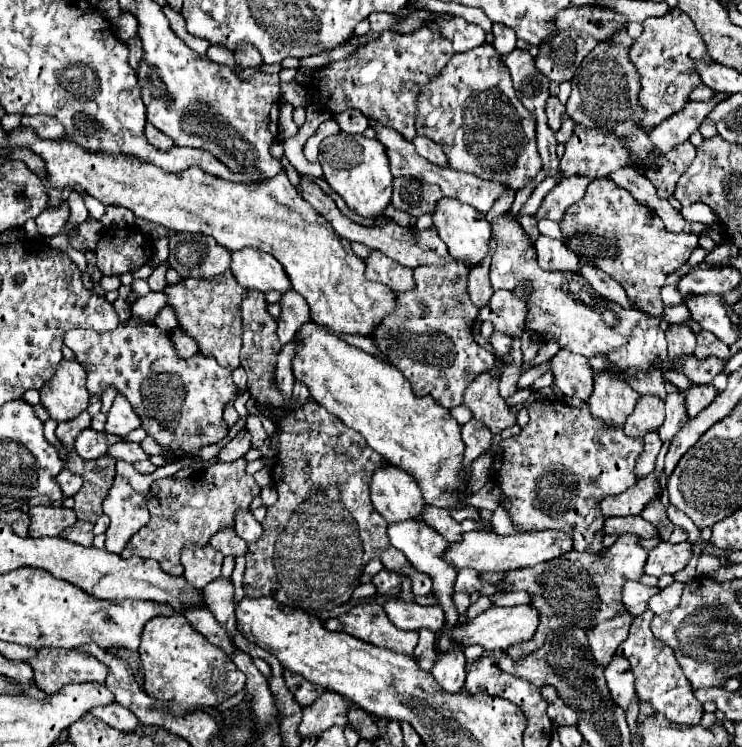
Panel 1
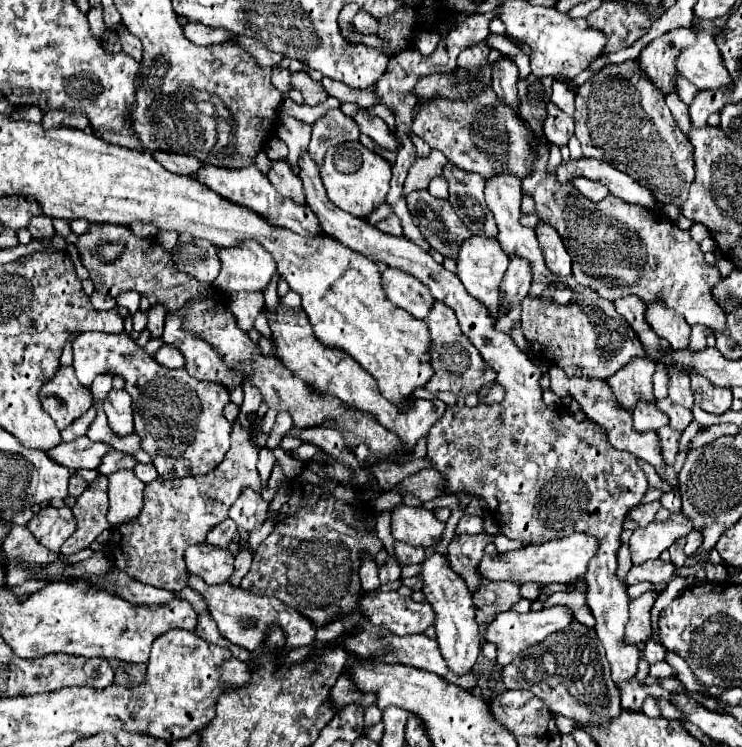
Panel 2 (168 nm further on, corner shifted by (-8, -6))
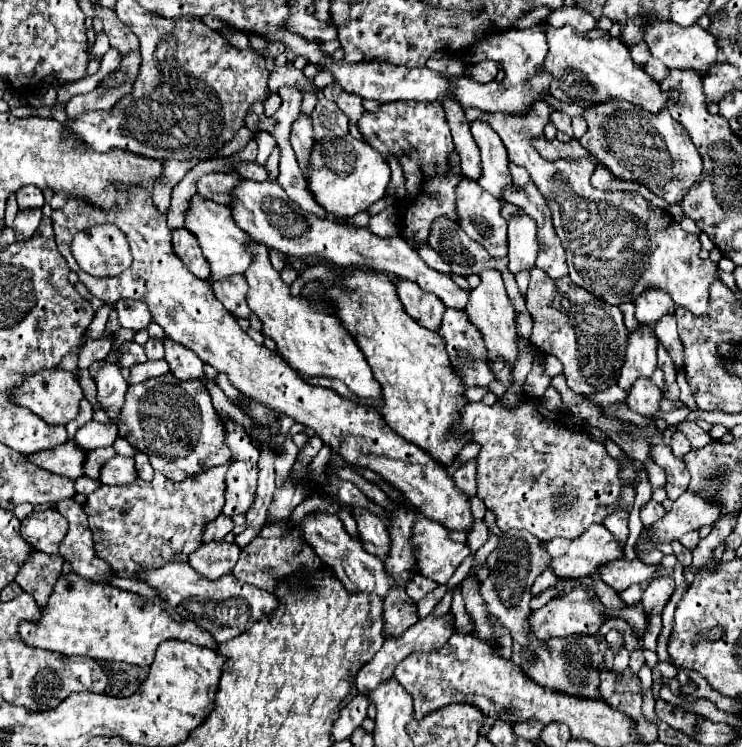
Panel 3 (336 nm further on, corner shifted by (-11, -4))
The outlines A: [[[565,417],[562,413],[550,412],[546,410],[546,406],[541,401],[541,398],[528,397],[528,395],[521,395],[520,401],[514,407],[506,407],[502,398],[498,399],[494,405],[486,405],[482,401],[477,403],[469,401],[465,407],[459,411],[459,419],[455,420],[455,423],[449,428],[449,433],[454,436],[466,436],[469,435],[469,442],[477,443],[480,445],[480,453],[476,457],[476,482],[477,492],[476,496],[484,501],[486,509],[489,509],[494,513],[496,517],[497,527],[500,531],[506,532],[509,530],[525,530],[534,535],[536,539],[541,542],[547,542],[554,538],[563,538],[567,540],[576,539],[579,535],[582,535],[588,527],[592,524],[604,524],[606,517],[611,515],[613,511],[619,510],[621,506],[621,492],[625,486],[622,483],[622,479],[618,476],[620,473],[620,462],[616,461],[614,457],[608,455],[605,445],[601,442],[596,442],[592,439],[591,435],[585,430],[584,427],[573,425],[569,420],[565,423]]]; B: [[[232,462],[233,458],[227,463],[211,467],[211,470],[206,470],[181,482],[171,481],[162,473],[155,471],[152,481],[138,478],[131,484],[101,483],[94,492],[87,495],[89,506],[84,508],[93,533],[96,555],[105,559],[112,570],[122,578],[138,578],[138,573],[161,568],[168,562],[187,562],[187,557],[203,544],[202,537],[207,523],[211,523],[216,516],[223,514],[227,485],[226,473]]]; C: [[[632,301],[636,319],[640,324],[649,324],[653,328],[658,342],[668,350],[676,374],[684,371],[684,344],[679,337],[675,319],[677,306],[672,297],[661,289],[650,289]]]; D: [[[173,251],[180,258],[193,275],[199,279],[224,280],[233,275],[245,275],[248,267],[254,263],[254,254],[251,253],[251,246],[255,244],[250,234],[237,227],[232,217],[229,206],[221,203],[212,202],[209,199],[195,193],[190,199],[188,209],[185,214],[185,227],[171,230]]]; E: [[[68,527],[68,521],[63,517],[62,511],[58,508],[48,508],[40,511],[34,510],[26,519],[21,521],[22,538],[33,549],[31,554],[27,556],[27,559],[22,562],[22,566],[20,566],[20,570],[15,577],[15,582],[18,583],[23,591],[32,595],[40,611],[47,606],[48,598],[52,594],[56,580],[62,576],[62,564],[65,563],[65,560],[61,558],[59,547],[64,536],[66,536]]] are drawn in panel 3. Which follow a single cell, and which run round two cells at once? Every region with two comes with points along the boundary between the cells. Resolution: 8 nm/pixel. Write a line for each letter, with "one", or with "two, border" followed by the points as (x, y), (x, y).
A: one
B: one
C: two, border (674, 315), (664, 315), (653, 325), (653, 328)
D: two, border (184, 228), (187, 228), (196, 238), (201, 253), (208, 264), (211, 277)
E: two, border (33, 548), (48, 553), (59, 552)

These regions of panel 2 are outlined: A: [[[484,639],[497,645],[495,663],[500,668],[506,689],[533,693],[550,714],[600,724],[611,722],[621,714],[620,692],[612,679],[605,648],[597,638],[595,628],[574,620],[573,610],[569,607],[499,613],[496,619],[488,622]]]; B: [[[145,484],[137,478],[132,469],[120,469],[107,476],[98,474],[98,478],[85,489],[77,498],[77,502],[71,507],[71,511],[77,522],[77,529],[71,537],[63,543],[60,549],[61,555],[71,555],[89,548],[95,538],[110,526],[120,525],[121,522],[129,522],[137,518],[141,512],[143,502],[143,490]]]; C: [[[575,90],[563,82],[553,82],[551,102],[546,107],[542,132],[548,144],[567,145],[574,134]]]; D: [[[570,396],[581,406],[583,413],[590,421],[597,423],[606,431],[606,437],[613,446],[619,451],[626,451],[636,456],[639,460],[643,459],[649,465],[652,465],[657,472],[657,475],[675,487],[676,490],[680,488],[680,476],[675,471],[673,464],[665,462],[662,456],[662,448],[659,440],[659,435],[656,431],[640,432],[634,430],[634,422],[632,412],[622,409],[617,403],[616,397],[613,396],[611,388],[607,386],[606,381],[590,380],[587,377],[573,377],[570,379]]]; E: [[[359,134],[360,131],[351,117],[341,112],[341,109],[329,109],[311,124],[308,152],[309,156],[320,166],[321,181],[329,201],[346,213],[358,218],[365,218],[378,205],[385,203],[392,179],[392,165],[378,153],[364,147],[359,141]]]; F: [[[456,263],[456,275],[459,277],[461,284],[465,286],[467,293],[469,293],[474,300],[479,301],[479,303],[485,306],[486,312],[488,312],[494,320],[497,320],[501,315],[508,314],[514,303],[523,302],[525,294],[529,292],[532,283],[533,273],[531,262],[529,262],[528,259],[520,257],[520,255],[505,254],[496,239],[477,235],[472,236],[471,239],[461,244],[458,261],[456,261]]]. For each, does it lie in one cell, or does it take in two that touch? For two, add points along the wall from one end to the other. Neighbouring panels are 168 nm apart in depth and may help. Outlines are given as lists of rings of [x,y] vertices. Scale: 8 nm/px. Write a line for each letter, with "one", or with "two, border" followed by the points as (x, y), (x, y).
A: two, border (574, 620), (562, 629), (552, 632), (542, 640), (519, 652), (500, 670)
B: two, border (106, 476), (108, 498), (106, 518), (110, 525)
C: two, border (551, 102), (562, 109), (572, 117)
D: one
E: two, border (358, 140), (345, 141), (331, 146), (321, 157), (320, 166)
F: two, border (508, 255), (509, 262), (501, 278), (500, 289), (502, 297), (510, 306)

